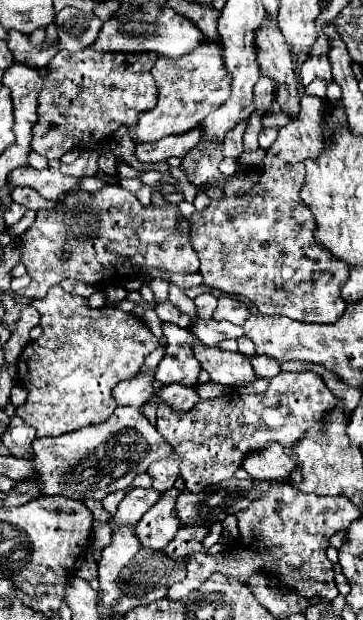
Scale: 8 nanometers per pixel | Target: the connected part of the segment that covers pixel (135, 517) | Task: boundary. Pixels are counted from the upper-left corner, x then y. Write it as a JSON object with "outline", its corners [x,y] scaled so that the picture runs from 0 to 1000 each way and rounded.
{"outline":[[[364,785],[364,789],[347,795],[347,802],[331,808],[331,815],[325,815],[314,844],[303,844],[309,853],[331,850],[336,844],[375,847],[375,844],[391,837],[391,831],[397,831],[424,811],[435,811],[441,802],[446,802],[446,795],[430,792],[430,789],[419,789],[419,785],[413,785],[413,789]]]}

